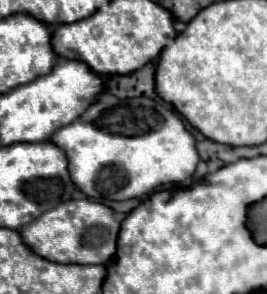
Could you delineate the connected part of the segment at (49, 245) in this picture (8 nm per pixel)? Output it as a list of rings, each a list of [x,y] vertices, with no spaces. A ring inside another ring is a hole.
[[[71,199],[59,203],[55,209],[45,211],[33,223],[19,229],[23,243],[43,259],[53,263],[81,263],[81,265],[105,265],[115,255],[119,233],[119,221],[115,213],[89,199]]]

